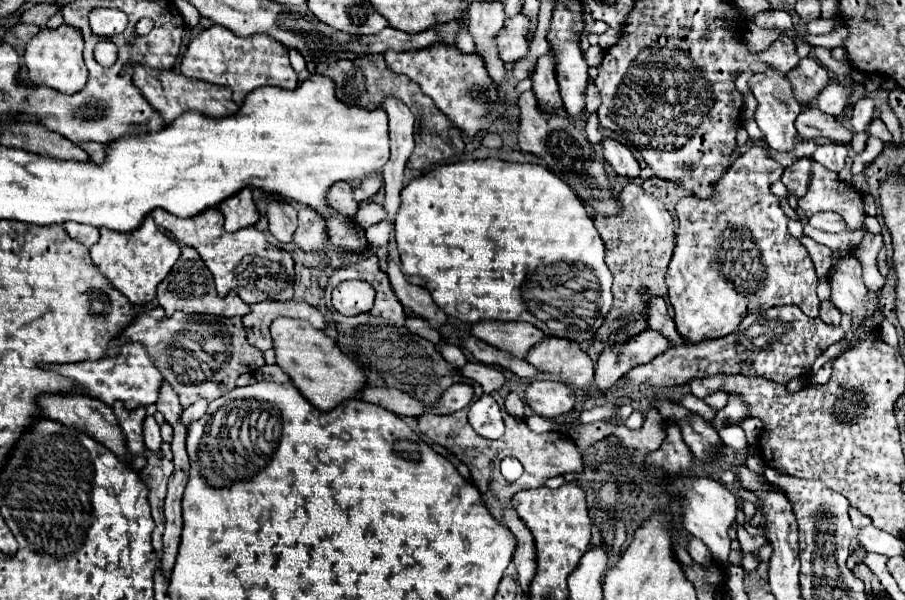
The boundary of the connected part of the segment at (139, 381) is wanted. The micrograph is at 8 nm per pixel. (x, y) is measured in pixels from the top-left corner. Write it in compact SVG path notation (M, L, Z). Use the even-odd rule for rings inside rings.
M137 342L125 344L123 346L125 354L119 354L115 358L101 358L95 362L75 362L75 364L53 364L51 368L55 372L59 372L65 378L71 378L73 382L77 382L89 396L99 398L105 404L113 404L115 400L123 402L129 410L137 408L137 406L147 406L147 404L155 404L157 400L157 390L159 384L163 380L161 372L153 366L153 362L149 360L145 348Z

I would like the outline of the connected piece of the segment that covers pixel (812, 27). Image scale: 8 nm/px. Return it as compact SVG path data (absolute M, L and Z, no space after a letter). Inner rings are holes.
M811 20L811 24L807 24L807 32L809 34L829 34L833 30L833 20Z

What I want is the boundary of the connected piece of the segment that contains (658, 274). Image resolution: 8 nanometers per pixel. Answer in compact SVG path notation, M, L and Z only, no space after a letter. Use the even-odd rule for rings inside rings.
M635 180L627 182L619 192L617 200L623 210L615 216L593 216L595 228L599 230L607 254L605 262L613 272L613 296L615 302L607 320L603 320L595 338L605 348L621 348L631 336L647 330L647 308L651 298L667 296L665 274L675 250L675 224L671 212L661 200L645 192Z

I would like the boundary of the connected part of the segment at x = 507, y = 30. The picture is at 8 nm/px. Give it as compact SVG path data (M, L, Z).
M517 14L515 18L507 18L499 36L499 56L503 62L515 62L527 52L527 32L529 32L531 20L525 14Z

